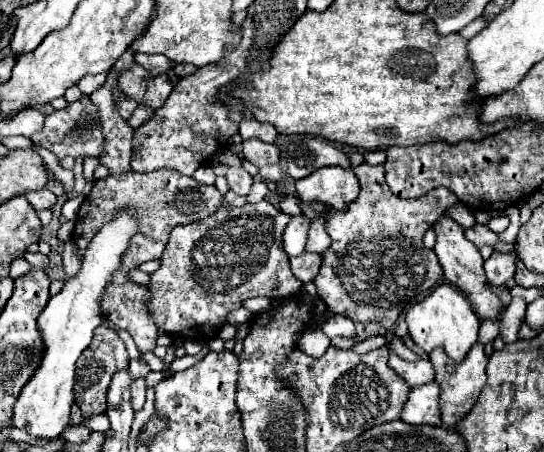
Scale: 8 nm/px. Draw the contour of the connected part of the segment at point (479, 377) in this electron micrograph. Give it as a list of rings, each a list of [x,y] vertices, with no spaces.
[[[475,343],[471,347],[471,351],[467,353],[465,361],[461,361],[461,363],[455,363],[453,359],[449,359],[441,347],[435,349],[429,355],[429,361],[435,367],[435,381],[441,385],[441,421],[447,427],[455,427],[469,413],[469,409],[475,405],[481,389],[485,387],[485,381],[487,381],[487,375],[485,375],[487,357],[483,353],[483,345]]]

